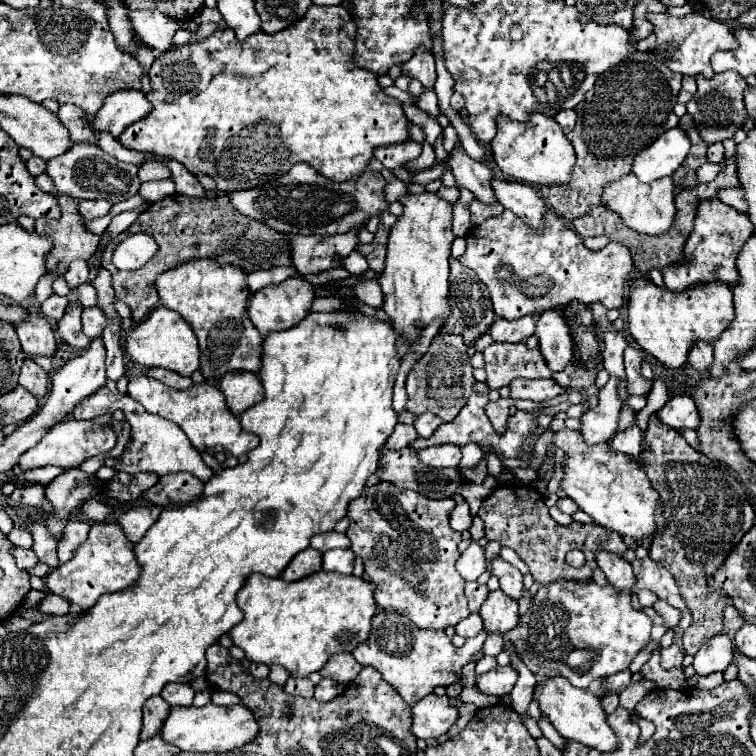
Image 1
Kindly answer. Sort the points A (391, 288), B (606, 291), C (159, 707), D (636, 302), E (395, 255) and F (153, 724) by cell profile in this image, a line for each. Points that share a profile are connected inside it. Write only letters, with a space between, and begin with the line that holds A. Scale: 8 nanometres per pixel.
A E
B
C F
D

